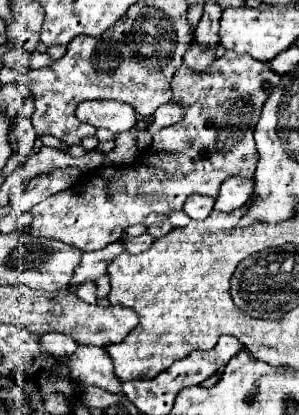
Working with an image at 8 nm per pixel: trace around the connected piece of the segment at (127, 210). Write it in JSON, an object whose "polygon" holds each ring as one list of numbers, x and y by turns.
{"polygon":[[235,52,215,58,203,72,177,68,171,88,173,100,185,112,183,120,155,132,151,146,133,164,89,170,79,184,37,204,31,210,31,236,57,238,83,252,101,250,121,240,127,226,141,224,151,212,169,216,183,210,185,200,193,194,215,198,229,176,251,178,259,158,253,128,267,100,267,84,277,86,279,76,265,62]]}

